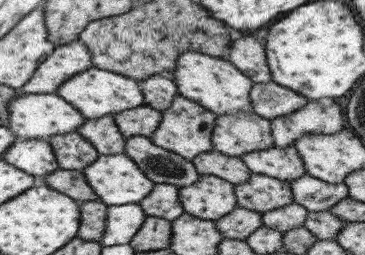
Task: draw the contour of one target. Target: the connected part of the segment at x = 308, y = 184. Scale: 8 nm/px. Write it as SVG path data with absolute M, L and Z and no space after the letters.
M306 173L289 182L292 202L301 205L306 211L330 211L334 203L348 195L343 183L331 184L318 181Z

